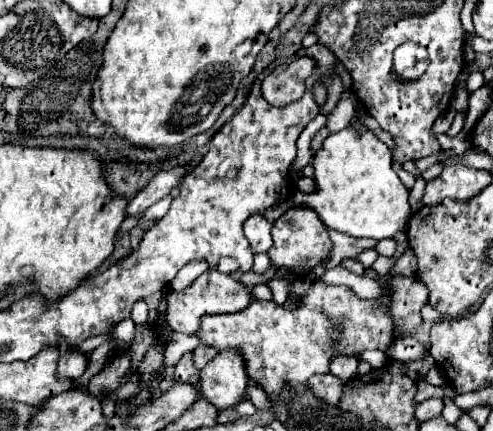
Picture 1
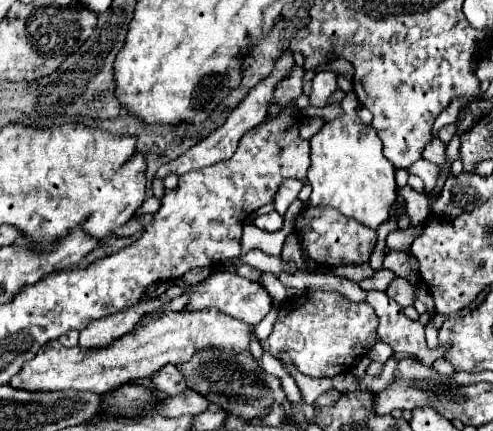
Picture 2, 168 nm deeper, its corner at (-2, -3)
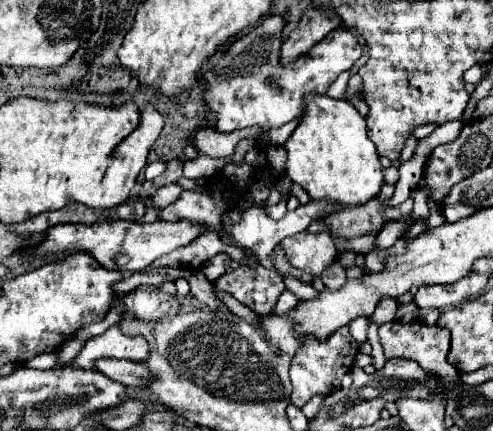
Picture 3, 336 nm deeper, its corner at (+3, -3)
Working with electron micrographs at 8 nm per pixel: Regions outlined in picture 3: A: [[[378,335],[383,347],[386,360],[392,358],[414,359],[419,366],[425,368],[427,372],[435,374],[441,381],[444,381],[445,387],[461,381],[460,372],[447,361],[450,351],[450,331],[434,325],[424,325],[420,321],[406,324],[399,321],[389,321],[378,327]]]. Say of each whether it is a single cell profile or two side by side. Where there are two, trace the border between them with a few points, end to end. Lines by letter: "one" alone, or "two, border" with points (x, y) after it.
A: one

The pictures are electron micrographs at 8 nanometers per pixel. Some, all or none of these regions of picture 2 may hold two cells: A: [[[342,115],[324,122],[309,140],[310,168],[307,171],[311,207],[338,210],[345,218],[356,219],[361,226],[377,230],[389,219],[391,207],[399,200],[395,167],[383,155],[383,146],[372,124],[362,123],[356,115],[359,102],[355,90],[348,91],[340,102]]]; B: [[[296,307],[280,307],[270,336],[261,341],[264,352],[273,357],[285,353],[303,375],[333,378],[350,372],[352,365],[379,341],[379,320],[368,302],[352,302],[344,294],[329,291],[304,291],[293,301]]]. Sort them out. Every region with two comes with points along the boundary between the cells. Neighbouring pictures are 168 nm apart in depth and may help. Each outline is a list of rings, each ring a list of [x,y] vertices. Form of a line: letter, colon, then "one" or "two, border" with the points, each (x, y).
A: one
B: one

